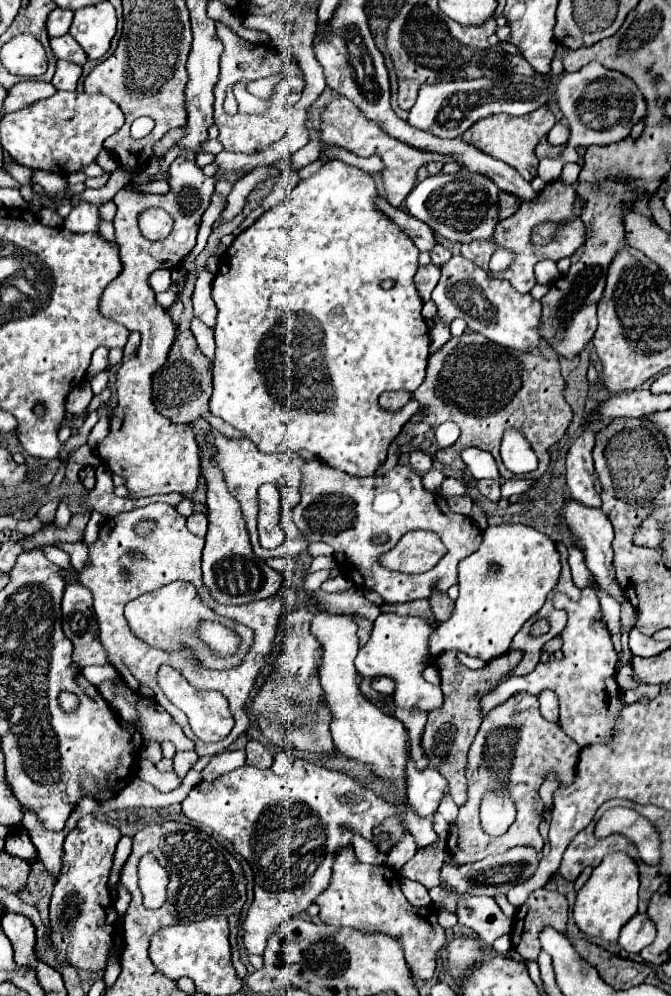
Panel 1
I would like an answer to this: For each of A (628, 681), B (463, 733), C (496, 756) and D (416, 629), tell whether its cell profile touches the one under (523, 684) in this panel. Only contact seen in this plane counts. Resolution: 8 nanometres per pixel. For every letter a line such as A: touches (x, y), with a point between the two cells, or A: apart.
A: touches (616, 680)
B: touches (488, 691)
C: touches (508, 697)
D: apart

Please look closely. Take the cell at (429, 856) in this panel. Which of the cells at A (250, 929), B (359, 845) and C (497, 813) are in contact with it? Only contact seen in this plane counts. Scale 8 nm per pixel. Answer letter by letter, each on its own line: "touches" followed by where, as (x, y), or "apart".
A: touches (430, 845)
B: apart
C: apart

